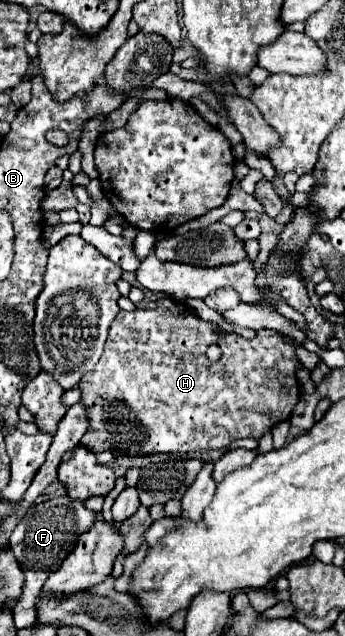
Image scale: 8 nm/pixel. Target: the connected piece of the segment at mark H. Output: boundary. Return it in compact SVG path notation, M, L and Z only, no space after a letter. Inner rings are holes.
M164 298L156 302L156 308L148 308L148 310L134 310L134 312L120 312L116 316L116 320L110 324L110 334L104 346L104 354L100 358L100 362L96 364L96 368L92 372L88 372L82 382L82 402L88 404L88 416L90 416L90 428L88 432L82 436L82 444L92 450L92 452L104 452L104 450L112 450L116 456L148 456L148 454L160 454L160 452L198 452L198 450L220 450L226 448L230 442L238 440L238 438L254 438L260 440L260 436L268 430L272 430L272 426L276 426L282 420L288 420L294 406L300 400L300 386L296 380L296 370L300 368L300 360L294 354L294 346L290 342L286 342L278 332L274 330L262 330L258 332L258 336L254 340L244 340L238 334L232 332L214 332L220 330L218 326L200 320L186 304L176 302L172 298ZM210 344L218 344L222 348L222 358L218 362L210 362L206 358L206 348Z

